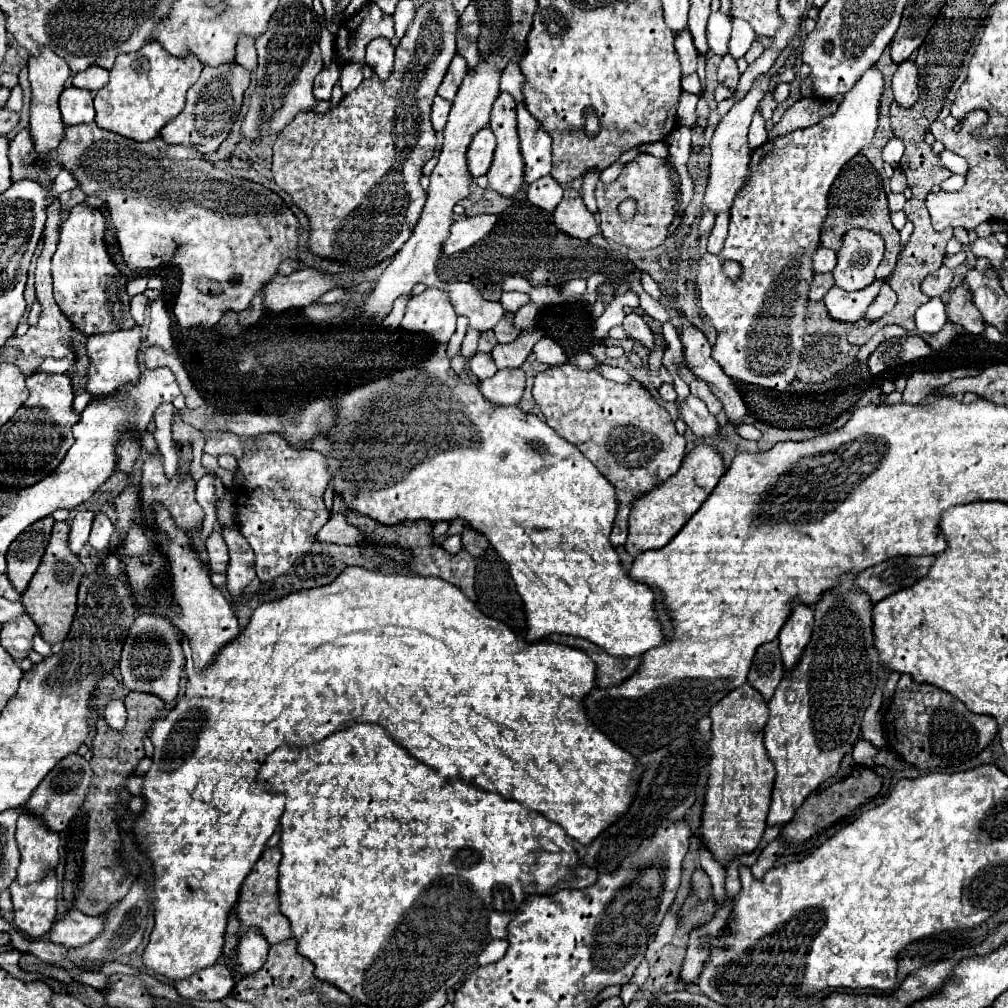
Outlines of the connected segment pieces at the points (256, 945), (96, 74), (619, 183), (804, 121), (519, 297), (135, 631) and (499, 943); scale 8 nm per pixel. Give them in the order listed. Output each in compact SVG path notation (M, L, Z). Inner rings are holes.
M248 928L248 932L240 938L236 970L242 976L260 970L264 966L264 962L266 962L268 948L270 948L270 944L264 938L264 934L260 934L258 928Z
M100 66L86 68L84 72L76 74L72 80L72 84L76 88L86 88L86 90L100 90L106 82L108 82L108 70L104 70Z
M638 154L634 160L626 162L618 180L614 180L612 184L598 182L596 202L598 202L602 236L636 252L660 246L674 220L674 200L672 200L672 184L668 180L668 170L664 168L662 158L654 158L650 154ZM626 198L632 198L638 204L638 212L632 222L622 222L618 216L618 206Z
M800 98L794 106L790 106L780 122L768 132L770 138L784 136L786 132L798 130L798 128L808 128L824 120L826 116L832 116L838 110L838 104L834 100L828 102L818 102L814 98Z
M506 292L502 294L500 298L500 304L508 310L508 312L516 312L520 306L528 304L530 302L530 296L528 294L522 294L522 292Z
M140 614L136 618L136 624L132 626L132 632L128 634L120 658L120 672L124 686L128 690L154 694L164 702L174 702L180 690L182 666L184 666L184 654L180 646L180 634L176 632L176 628L166 620L156 620L156 616Z
M492 940L488 944L488 948L484 948L484 952L480 952L478 966L486 966L486 964L492 964L492 962L498 962L504 956L506 948L508 948L506 940Z

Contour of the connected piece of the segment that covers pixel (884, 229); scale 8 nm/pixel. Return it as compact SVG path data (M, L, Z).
M856 154L840 172L840 176L836 178L836 182L830 188L830 196L828 196L828 218L824 222L824 234L822 234L822 246L824 248L832 248L832 250L840 250L842 246L842 238L848 230L852 228L868 228L874 230L876 234L880 234L886 242L886 252L884 258L876 270L876 278L888 278L890 272L896 266L898 254L900 254L900 236L898 230L892 226L890 222L890 208L888 208L888 200L886 200L886 192L882 186L882 178L880 174L872 168L872 164L868 162L868 158L864 154Z

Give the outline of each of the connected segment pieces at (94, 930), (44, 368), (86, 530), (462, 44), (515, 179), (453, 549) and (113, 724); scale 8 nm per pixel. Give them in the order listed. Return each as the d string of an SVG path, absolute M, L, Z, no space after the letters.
M72 908L62 920L56 920L50 930L50 940L56 944L68 944L70 948L84 946L100 936L104 930L106 914L86 916L80 910Z
M75 354L68 356L68 358L64 358L64 360L54 360L53 358L47 358L38 368L36 368L35 373L66 373L69 370L69 366L72 366L77 359L78 357Z
M78 512L74 516L70 524L70 534L68 534L68 548L72 550L72 554L78 556L82 546L88 542L92 520L94 520L94 512Z
M458 30L458 40L456 42L458 42L458 52L466 58L468 66L474 68L478 64L478 60L480 60L480 50L476 48L476 42L464 40L464 36L460 36L460 30Z
M500 92L492 106L490 114L490 128L496 136L496 150L494 150L494 160L492 166L486 172L488 186L490 190L502 194L502 196L514 196L516 192L526 188L524 182L524 156L520 152L520 140L518 140L518 130L516 130L516 102L508 92Z
M460 534L448 536L448 538L442 542L442 548L444 548L446 552L450 552L450 554L460 552L460 550L462 550L462 538L460 538Z
M112 700L110 704L108 704L108 708L104 710L104 720L108 722L108 726L112 728L112 730L116 730L116 732L120 732L120 730L124 730L124 726L126 726L126 706L124 706L124 702L122 700Z

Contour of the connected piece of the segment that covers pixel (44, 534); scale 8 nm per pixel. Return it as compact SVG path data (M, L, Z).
M40 518L36 524L28 526L24 534L20 534L8 548L8 578L18 592L24 592L32 574L36 572L44 548L48 544L52 532L54 518Z

